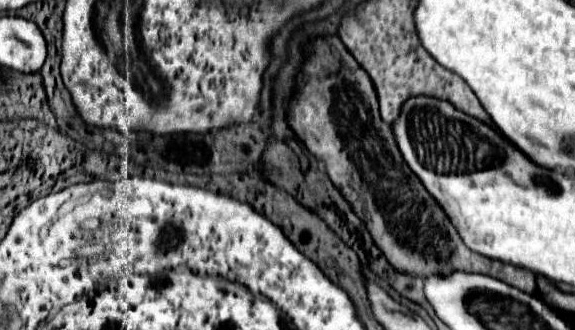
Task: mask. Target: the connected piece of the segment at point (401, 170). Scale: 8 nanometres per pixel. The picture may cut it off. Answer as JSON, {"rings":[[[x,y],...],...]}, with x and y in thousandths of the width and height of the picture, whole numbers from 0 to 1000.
{"rings":[[[591,112],[553,118],[536,148],[536,185],[529,197],[529,221],[522,227],[522,276],[504,318],[504,385],[529,427],[536,458],[560,482],[567,500],[567,524],[574,548],[595,579],[602,609],[612,621],[616,645],[633,670],[657,755],[671,773],[675,797],[696,827],[748,839],[748,827],[790,827],[790,821],[821,821],[863,839],[890,870],[911,876],[915,888],[932,888],[932,839],[922,815],[901,815],[897,803],[883,803],[877,791],[863,791],[852,779],[838,779],[821,767],[800,712],[793,706],[786,670],[772,633],[765,633],[762,609],[737,573],[734,548],[703,500],[703,476],[696,476],[696,452],[689,421],[682,415],[682,385],[664,367],[657,336],[657,300],[650,252],[640,221],[619,191],[619,179],[605,161]]]}

